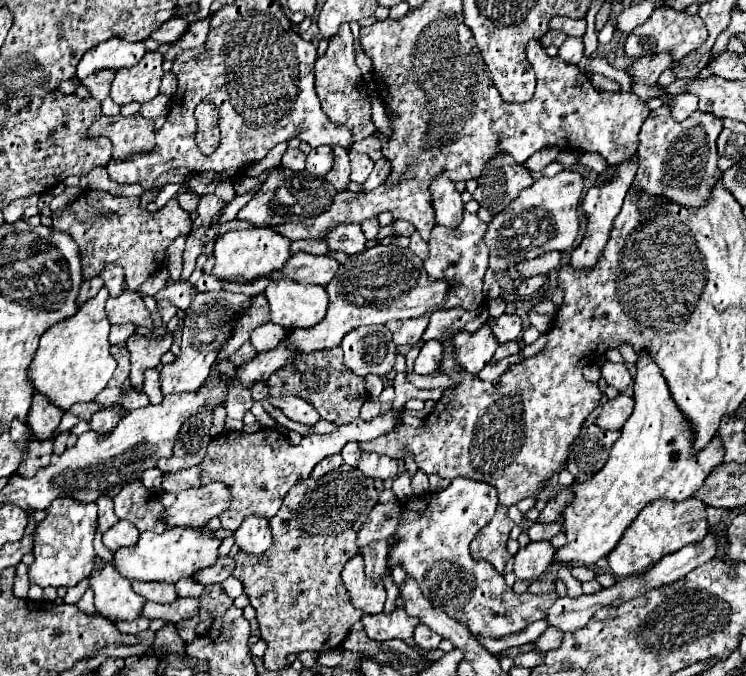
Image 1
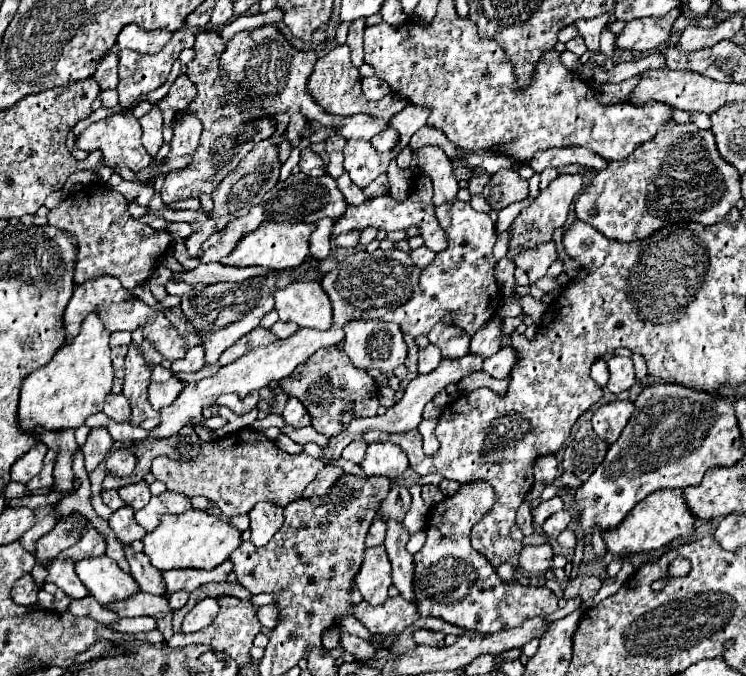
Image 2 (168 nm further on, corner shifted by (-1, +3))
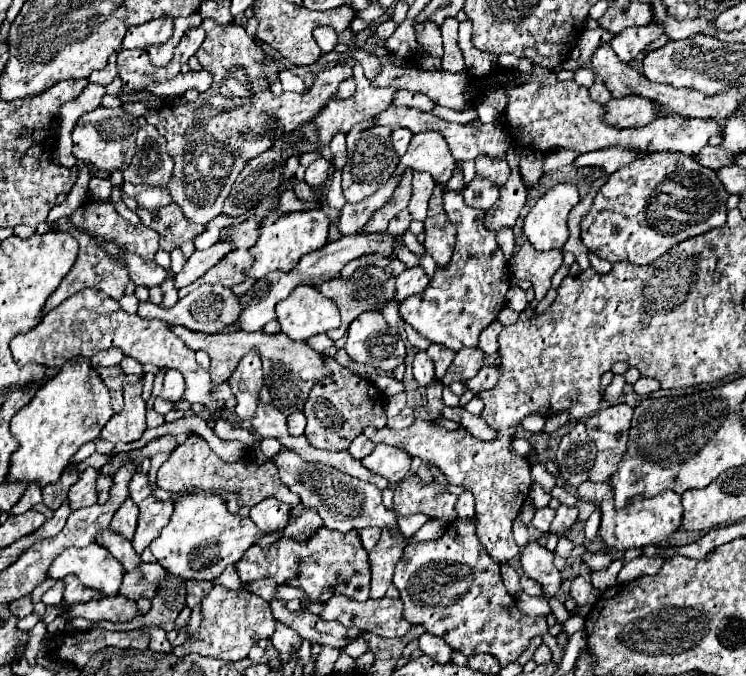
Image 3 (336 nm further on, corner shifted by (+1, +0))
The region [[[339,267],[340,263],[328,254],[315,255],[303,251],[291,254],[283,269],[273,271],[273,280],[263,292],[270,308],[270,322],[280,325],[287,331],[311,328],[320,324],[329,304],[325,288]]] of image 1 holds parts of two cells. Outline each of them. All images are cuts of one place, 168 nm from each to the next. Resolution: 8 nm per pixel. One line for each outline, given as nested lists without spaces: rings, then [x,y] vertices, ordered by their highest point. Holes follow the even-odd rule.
[[[299,251],[291,254],[287,264],[279,271],[271,274],[275,279],[289,279],[302,284],[320,285],[324,288],[334,278],[340,263],[330,255],[315,255]]]
[[[275,279],[263,293],[270,308],[270,322],[287,331],[320,324],[328,309],[328,293],[320,285]]]

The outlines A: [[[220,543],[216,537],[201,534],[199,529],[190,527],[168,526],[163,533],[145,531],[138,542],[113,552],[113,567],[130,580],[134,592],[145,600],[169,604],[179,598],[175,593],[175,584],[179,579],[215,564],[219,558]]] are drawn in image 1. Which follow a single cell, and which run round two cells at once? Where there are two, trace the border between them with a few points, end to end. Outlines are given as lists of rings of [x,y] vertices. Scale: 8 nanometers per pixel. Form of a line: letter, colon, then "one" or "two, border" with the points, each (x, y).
A: two, border (131, 582), (133, 580), (154, 580), (172, 582), (174, 584)

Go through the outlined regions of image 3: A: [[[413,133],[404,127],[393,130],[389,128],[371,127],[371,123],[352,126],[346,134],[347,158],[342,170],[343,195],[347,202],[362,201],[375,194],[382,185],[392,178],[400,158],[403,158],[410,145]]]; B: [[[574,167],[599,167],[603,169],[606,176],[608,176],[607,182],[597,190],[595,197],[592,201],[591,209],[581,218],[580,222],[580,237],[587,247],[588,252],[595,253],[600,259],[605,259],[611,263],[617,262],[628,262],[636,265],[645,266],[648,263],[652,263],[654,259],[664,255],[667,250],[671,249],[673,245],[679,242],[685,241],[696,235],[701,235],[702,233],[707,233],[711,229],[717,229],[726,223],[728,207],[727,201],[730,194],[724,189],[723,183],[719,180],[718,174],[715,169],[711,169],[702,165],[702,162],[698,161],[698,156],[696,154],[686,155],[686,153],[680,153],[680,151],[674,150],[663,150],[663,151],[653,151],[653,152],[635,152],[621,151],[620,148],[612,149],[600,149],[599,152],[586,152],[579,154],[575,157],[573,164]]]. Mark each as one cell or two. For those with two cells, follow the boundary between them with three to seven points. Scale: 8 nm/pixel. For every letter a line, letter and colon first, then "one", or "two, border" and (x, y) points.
A: two, border (391, 130), (389, 132), (390, 144), (399, 158)
B: two, border (645, 153), (642, 157), (637, 156), (631, 159), (607, 175)

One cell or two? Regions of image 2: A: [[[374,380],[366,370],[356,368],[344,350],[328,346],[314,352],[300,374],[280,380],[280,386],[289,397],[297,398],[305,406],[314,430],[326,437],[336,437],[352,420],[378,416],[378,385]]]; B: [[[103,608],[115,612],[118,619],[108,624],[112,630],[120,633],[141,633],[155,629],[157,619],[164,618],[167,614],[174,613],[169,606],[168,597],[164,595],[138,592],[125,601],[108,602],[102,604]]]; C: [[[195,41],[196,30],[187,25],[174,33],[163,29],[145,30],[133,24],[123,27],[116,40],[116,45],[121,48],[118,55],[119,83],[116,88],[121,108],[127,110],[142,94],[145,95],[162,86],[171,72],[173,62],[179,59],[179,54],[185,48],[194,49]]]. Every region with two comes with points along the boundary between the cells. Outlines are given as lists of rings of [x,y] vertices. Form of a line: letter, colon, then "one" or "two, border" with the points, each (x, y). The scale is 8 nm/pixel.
A: one
B: two, border (118, 617), (146, 615), (156, 619)
C: two, border (172, 33), (164, 45), (154, 53), (138, 52), (128, 48), (121, 49)

